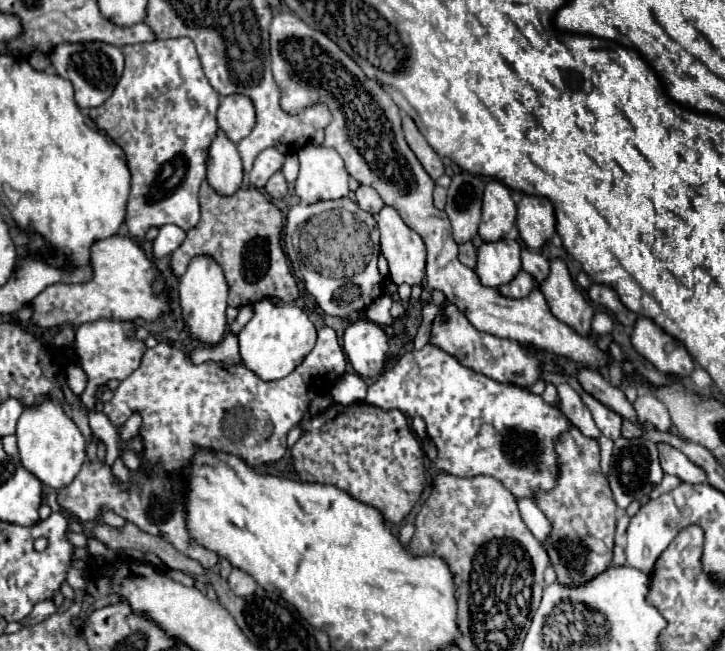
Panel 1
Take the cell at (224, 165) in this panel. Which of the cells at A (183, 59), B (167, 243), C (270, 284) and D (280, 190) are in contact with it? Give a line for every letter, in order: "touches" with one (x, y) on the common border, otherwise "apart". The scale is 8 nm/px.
A: touches (207, 154)
B: apart
C: touches (220, 193)
D: apart

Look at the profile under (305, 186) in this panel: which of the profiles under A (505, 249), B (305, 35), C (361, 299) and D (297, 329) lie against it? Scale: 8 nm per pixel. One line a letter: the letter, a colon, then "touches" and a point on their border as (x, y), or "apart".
A: apart
B: touches (340, 156)
C: touches (324, 200)
D: apart

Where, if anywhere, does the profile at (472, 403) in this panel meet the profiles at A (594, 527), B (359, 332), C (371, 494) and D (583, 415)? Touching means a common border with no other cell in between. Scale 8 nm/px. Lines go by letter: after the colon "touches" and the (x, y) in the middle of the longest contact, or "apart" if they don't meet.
A: touches (559, 465)
B: touches (377, 378)
C: touches (386, 409)
D: touches (567, 417)

